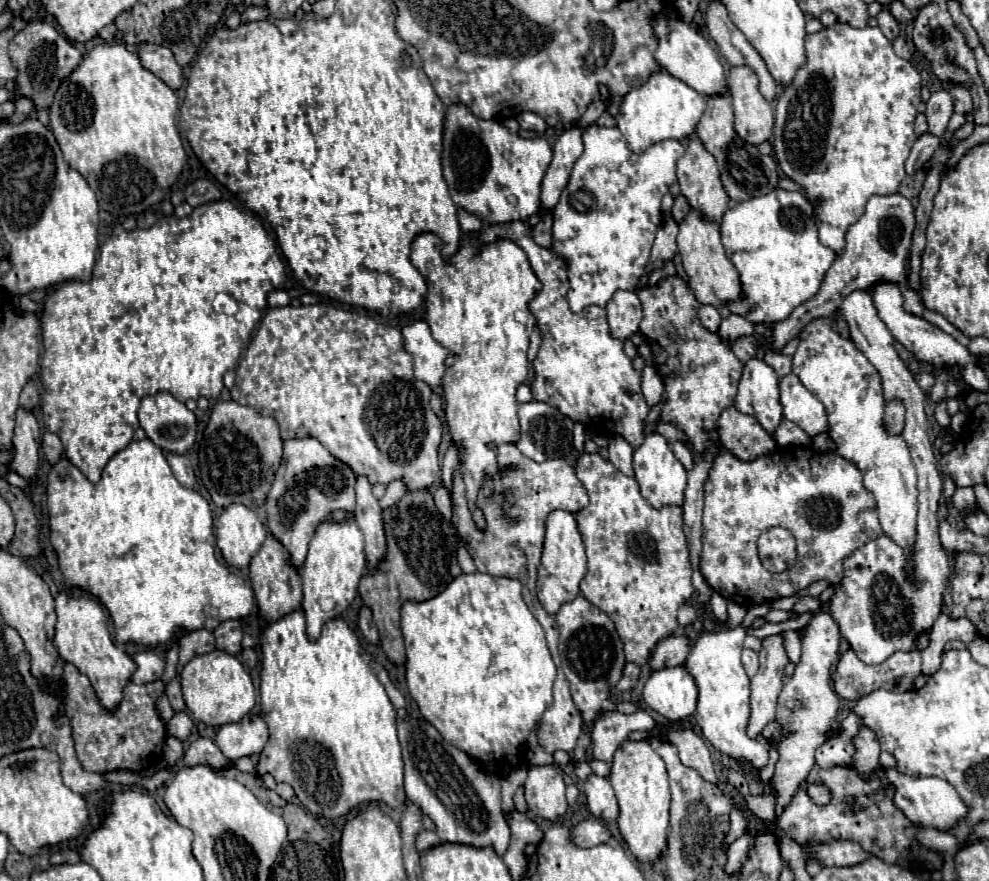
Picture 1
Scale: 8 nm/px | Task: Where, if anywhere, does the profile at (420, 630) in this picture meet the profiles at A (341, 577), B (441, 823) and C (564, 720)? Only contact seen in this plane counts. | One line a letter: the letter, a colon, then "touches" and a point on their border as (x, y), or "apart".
A: apart
B: touches (459, 747)
C: touches (552, 698)

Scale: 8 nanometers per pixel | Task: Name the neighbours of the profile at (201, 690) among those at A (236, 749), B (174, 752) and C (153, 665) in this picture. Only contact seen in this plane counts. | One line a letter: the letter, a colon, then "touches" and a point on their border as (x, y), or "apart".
A: touches (234, 722)
B: apart
C: apart

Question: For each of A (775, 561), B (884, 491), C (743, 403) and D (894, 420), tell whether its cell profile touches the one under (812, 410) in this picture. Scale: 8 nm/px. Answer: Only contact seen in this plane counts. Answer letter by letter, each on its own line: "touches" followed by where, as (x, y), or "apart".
A: apart
B: touches (815, 397)
C: touches (779, 398)
D: apart

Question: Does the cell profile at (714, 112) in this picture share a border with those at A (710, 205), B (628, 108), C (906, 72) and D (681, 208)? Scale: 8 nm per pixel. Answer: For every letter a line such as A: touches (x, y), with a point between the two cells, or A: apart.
A: touches (716, 163)
B: touches (701, 115)
C: touches (776, 163)
D: apart

